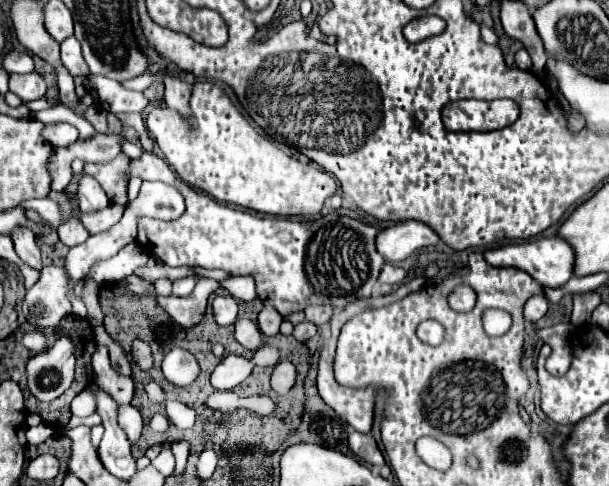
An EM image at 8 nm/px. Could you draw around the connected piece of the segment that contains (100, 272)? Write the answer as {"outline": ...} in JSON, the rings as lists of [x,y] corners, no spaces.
{"outline":[[[137,241],[125,245],[115,257],[111,257],[109,261],[101,261],[99,265],[93,267],[91,275],[99,285],[109,283],[109,275],[115,275],[115,281],[121,281],[129,275],[133,275],[133,271],[141,265],[145,265],[149,261],[149,253],[145,253]]]}

